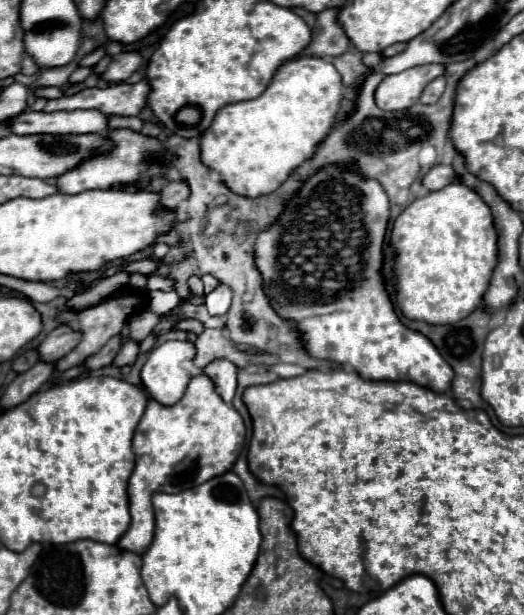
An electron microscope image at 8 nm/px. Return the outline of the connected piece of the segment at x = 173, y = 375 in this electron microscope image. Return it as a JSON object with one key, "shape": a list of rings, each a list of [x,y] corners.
{"shape":[[[166,341],[152,349],[142,367],[142,383],[148,395],[164,405],[178,403],[190,381],[190,373],[182,363],[194,357],[196,347],[192,341]]]}

